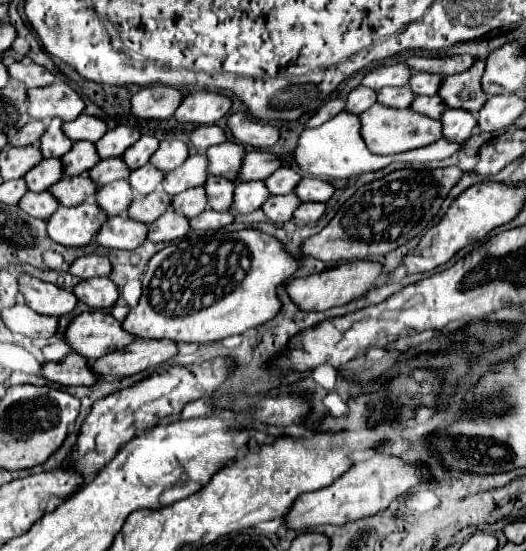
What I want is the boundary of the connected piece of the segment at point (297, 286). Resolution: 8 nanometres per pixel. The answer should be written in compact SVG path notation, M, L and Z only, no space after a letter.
M349 260L349 262L341 262L337 266L325 268L317 274L305 276L305 278L293 278L287 282L285 290L289 294L289 298L297 304L297 308L305 310L305 312L319 312L319 310L329 310L333 306L343 306L347 302L351 302L353 298L365 294L375 278L381 274L381 264L377 262L369 262L369 260Z

